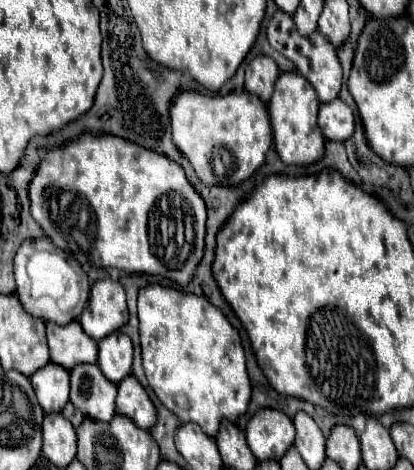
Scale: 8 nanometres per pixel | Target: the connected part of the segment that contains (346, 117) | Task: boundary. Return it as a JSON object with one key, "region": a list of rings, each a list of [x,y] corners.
{"region":[[[335,98],[319,106],[319,128],[327,140],[347,140],[353,134],[355,120],[351,108]]]}

